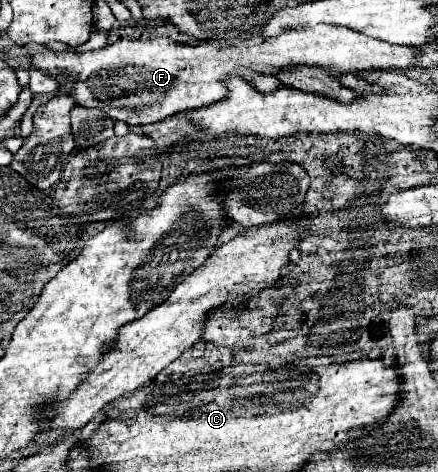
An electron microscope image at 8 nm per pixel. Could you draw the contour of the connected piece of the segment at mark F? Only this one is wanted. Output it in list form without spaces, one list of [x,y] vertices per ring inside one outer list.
[[[319,24],[315,28],[305,28],[305,30],[287,30],[275,38],[249,38],[241,42],[231,42],[228,40],[212,40],[200,45],[179,44],[171,38],[161,38],[153,42],[139,42],[139,40],[127,40],[121,38],[115,44],[109,44],[101,50],[93,52],[53,52],[53,50],[43,50],[37,52],[31,62],[33,68],[39,68],[43,72],[49,72],[53,76],[69,76],[77,78],[75,88],[71,96],[79,106],[87,108],[101,108],[109,118],[113,120],[123,120],[129,126],[137,124],[153,124],[159,122],[167,116],[173,116],[177,112],[187,112],[187,110],[197,110],[205,104],[213,104],[225,96],[225,84],[221,80],[231,74],[239,74],[241,68],[251,68],[255,64],[267,64],[271,68],[279,70],[289,70],[295,66],[317,66],[335,76],[345,88],[357,93],[373,92],[387,93],[385,88],[377,85],[370,85],[361,78],[361,72],[367,70],[409,70],[417,66],[421,58],[421,48],[413,46],[399,46],[399,44],[389,44],[385,40],[377,40],[373,36],[365,36],[363,32],[351,30],[351,28],[341,28],[341,26],[327,26]]]

